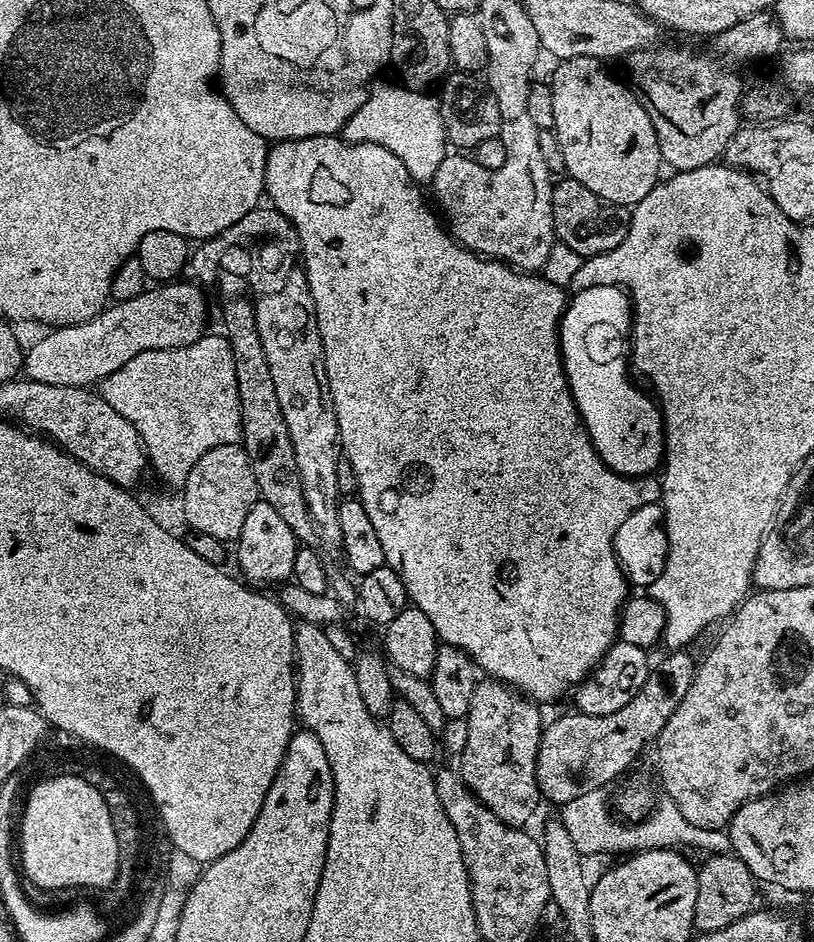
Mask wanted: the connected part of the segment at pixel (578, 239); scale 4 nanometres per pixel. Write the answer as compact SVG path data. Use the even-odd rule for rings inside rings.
M571 178L560 179L552 186L552 213L557 241L570 246L570 250L585 258L614 250L614 246L618 246L628 233L629 209L598 198L598 194L586 190L582 182Z

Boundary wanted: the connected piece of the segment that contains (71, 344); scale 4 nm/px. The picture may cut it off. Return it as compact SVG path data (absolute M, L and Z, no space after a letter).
M164 282L139 292L134 298L109 303L92 320L53 327L24 354L23 375L54 386L83 388L104 380L146 350L185 348L205 335L205 289L197 283Z

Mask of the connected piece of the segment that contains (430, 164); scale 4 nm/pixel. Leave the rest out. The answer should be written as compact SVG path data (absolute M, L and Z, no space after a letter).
M399 82L379 84L377 83L369 91L368 100L362 102L362 106L358 106L355 114L345 122L342 133L343 139L347 140L350 144L386 146L386 150L390 150L390 154L402 158L402 166L406 166L406 170L410 173L413 180L417 182L432 181L434 174L438 174L438 166L442 166L444 157L449 155L450 152L448 135L444 132L444 123L440 113L439 99L427 91L416 92L413 88L406 88Z

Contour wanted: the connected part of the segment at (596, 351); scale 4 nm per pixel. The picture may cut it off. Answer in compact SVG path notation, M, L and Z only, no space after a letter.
M619 285L590 286L574 295L560 320L560 353L576 409L608 468L623 476L649 475L663 461L666 437L660 406L638 390L627 375L625 335L633 316L631 299Z

